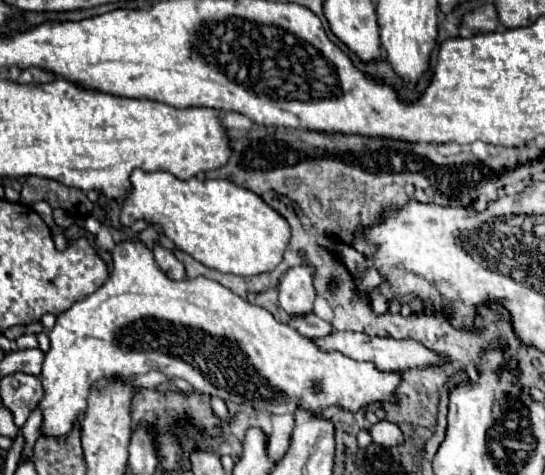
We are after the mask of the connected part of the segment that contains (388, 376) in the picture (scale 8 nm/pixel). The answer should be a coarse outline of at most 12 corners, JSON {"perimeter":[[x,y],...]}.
{"perimeter":[[139,239],[59,313],[43,431],[101,377],[163,371],[275,415],[395,399],[401,375],[319,351]]}

